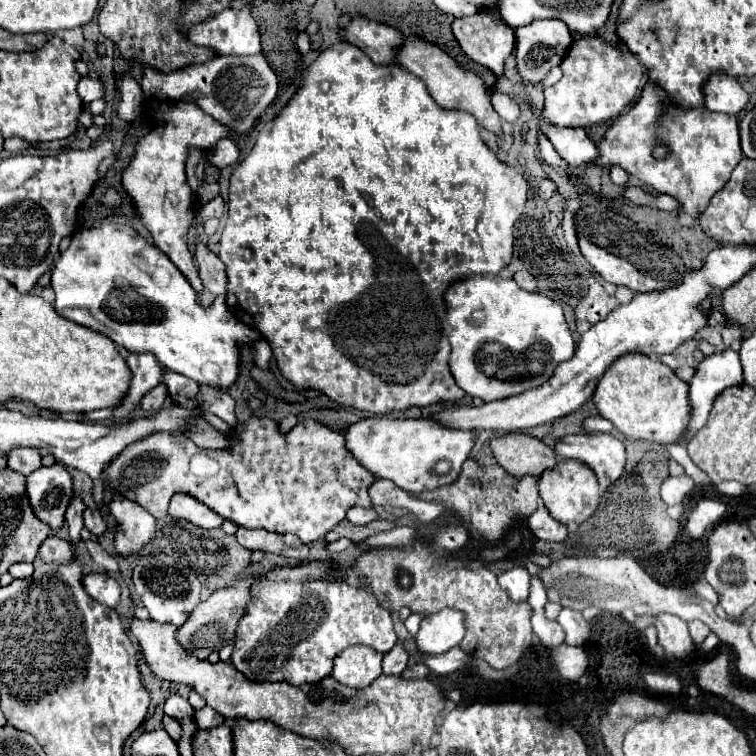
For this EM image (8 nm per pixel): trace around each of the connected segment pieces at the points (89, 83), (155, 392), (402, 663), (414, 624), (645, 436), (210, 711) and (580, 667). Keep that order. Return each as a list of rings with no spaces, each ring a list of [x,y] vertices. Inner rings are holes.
[[[82,78],[78,84],[78,96],[82,98],[82,102],[92,102],[102,98],[102,82],[92,78]]]
[[[158,384],[156,388],[152,388],[152,392],[146,392],[146,394],[142,396],[140,406],[146,408],[146,410],[156,412],[156,410],[162,408],[162,404],[164,404],[166,398],[168,398],[168,392],[164,392],[164,384]]]
[[[396,644],[390,652],[384,654],[384,672],[386,674],[402,674],[408,666],[408,652],[404,646]]]
[[[414,612],[414,614],[410,614],[408,618],[406,618],[406,630],[408,630],[408,634],[410,636],[414,636],[416,632],[418,632],[418,628],[420,628],[420,624],[422,624],[422,620],[426,618],[426,614],[422,614],[422,612]]]
[[[638,352],[624,354],[606,368],[592,394],[592,402],[598,414],[610,420],[624,436],[658,444],[678,442],[690,416],[688,384],[678,380],[666,364]]]
[[[204,706],[200,710],[194,710],[194,734],[192,738],[202,732],[202,730],[212,730],[212,728],[218,728],[218,724],[224,724],[226,718],[220,716],[220,712],[216,712],[214,708],[210,706]]]
[[[560,644],[550,650],[552,652],[552,664],[558,670],[558,674],[566,680],[578,680],[588,666],[588,656],[578,646]]]

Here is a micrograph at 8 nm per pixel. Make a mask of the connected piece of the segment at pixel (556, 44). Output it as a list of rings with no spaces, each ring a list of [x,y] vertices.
[[[536,20],[530,26],[516,28],[514,34],[516,34],[516,70],[522,76],[524,86],[542,88],[546,74],[564,60],[574,40],[572,34],[568,32],[568,26],[560,20]]]

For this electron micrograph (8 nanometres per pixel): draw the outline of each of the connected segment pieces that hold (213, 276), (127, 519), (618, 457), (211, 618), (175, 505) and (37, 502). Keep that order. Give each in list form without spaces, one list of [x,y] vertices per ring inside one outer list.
[[[198,244],[196,248],[196,262],[198,262],[198,272],[204,288],[208,288],[216,296],[224,296],[228,286],[224,262],[214,252],[210,252],[204,244]]]
[[[116,496],[110,502],[110,514],[120,524],[116,532],[116,548],[120,554],[138,554],[154,538],[156,520],[140,504]]]
[[[568,434],[558,438],[552,448],[560,458],[574,458],[588,464],[596,472],[602,488],[614,484],[624,472],[624,444],[612,434]]]
[[[248,576],[246,580],[240,580],[234,586],[222,588],[222,590],[214,592],[206,602],[200,602],[194,608],[192,616],[188,616],[188,620],[176,632],[176,638],[180,640],[180,644],[186,646],[186,650],[192,652],[192,656],[198,656],[200,660],[206,660],[210,656],[210,652],[218,652],[220,648],[224,648],[226,644],[230,644],[234,640],[236,624],[242,618],[244,606],[250,600],[250,584],[256,578],[258,576]]]
[[[180,492],[172,496],[168,514],[174,518],[184,518],[202,528],[218,528],[224,522],[224,518],[216,516],[216,512],[212,512],[206,504],[200,504],[196,498]]]
[[[60,462],[50,468],[42,466],[26,478],[26,490],[38,518],[48,522],[52,530],[60,528],[70,498],[74,494],[68,470]]]

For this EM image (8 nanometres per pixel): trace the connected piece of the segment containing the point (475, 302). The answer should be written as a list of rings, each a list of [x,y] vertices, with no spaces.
[[[468,276],[468,280],[456,282],[444,294],[448,304],[450,332],[450,370],[456,384],[470,396],[484,402],[502,400],[514,394],[522,394],[530,388],[542,386],[558,364],[574,356],[574,340],[562,314],[562,306],[548,296],[526,292],[518,288],[512,278],[502,276]]]

